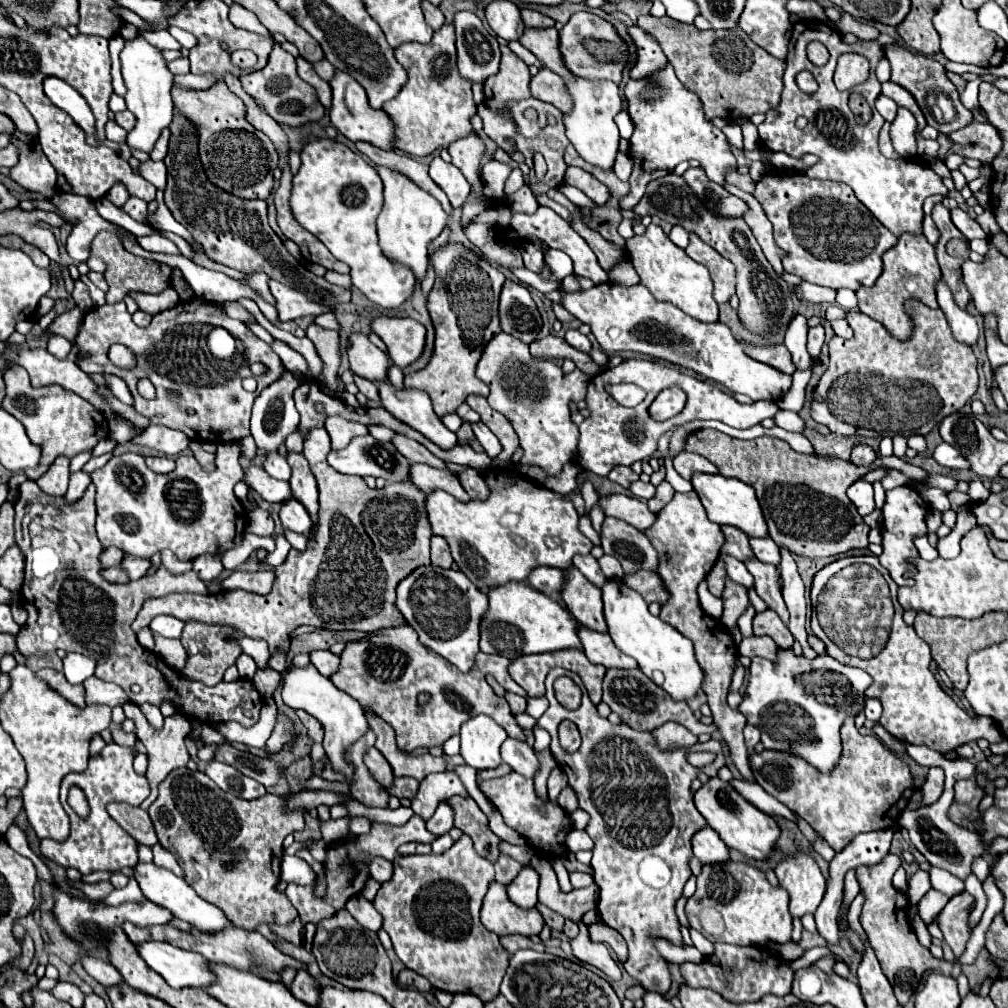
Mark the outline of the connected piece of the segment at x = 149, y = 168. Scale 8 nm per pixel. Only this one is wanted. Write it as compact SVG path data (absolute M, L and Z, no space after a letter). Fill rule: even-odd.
M147 160L141 164L139 168L141 176L145 180L149 180L157 190L165 190L165 182L167 182L167 168L163 162L153 162L153 160Z

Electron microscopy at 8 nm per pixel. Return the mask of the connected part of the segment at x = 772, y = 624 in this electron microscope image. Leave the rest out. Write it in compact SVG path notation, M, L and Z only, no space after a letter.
M771 610L755 614L753 632L755 632L755 636L763 636L763 634L771 636L779 648L791 648L793 646L793 634L781 622L781 618Z

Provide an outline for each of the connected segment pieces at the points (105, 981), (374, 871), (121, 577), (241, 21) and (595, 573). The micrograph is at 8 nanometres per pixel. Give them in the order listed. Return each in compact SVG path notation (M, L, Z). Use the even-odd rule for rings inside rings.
M83 958L83 966L87 970L89 976L93 976L97 982L101 982L103 986L111 988L111 986L119 986L123 982L119 970L99 958Z
M371 856L371 858L365 860L365 864L367 864L367 868L369 868L369 874L371 874L377 882L383 882L383 880L391 878L391 868L393 868L393 864L391 864L389 860L385 860L385 858L381 858L381 856Z
M115 566L115 568L103 568L101 572L103 572L103 578L111 583L125 584L129 582L127 574L119 566Z
M231 4L231 16L229 20L237 26L237 28L243 28L243 30L249 30L249 32L255 32L255 34L263 34L263 36L271 36L261 24L259 20L249 12L249 10L243 10L239 4Z
M577 554L577 556L573 558L573 566L575 566L589 582L593 582L593 584L599 586L599 588L607 582L605 574L601 572L597 560L595 560L591 554L587 554L587 556L579 556L579 554Z

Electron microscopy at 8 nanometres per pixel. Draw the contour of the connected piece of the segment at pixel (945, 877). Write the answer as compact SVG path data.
M931 868L929 874L931 874L931 886L933 886L935 890L947 894L949 898L965 890L965 888L963 888L963 880L957 878L957 876L953 876L951 872L945 872L943 868Z

